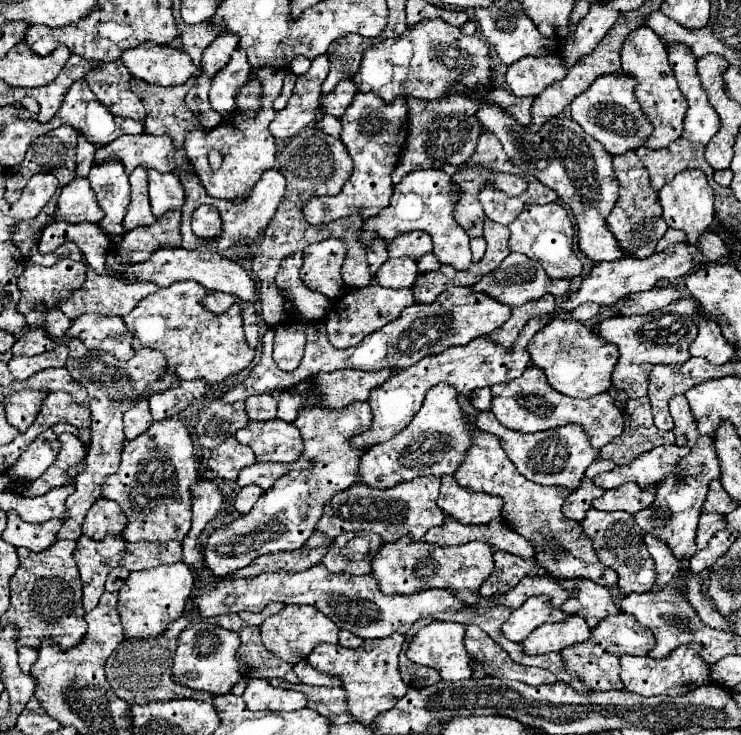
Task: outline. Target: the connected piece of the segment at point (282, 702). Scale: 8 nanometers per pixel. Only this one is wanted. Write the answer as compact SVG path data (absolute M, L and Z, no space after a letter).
M249 679L243 699L251 711L292 712L306 707L308 702L303 693L273 687L265 679Z

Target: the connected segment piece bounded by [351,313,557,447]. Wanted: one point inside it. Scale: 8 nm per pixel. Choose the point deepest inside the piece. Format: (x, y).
(481, 363)

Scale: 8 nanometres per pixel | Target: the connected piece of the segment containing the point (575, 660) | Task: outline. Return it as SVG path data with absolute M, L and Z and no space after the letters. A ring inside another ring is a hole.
M617 613L607 615L599 621L595 629L591 629L591 637L579 645L571 645L563 649L563 661L565 669L569 673L575 673L583 679L583 683L593 691L609 691L609 689L625 689L619 679L619 657L621 655L647 655L653 649L653 633L649 629L641 627L637 619L629 613Z

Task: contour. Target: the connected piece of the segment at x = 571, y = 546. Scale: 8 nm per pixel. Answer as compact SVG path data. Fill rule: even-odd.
M479 429L473 431L473 445L467 451L461 467L455 471L455 479L465 489L503 497L505 499L505 507L503 507L505 523L509 523L509 527L513 531L517 531L527 541L531 541L531 545L537 549L537 555L535 555L537 565L551 571L553 577L561 577L561 579L585 577L607 589L617 585L617 573L599 561L599 557L593 549L593 543L581 531L581 525L577 521L567 519L561 513L563 501L569 495L569 491L563 487L537 485L537 483L525 479L513 467L513 463L505 455L505 451L495 435L483 433Z

